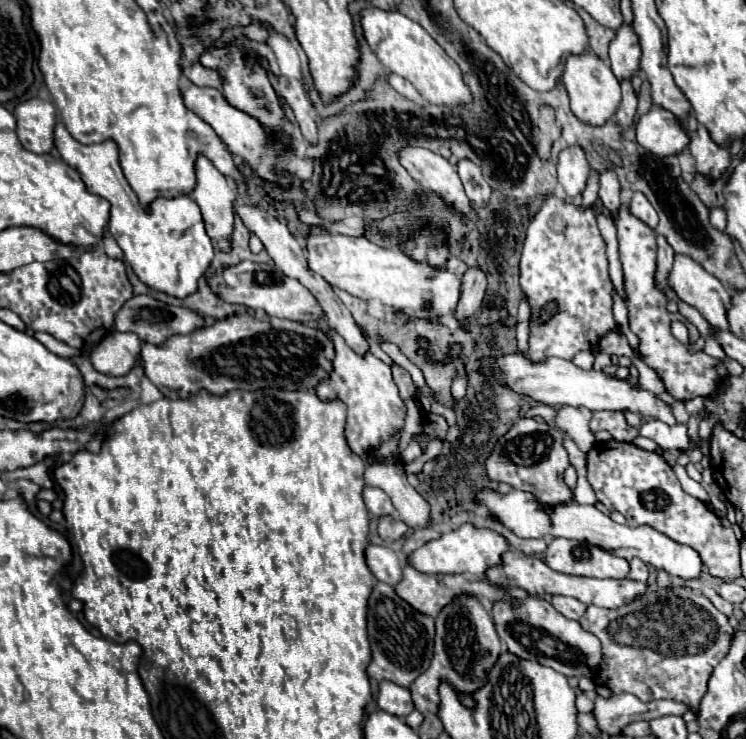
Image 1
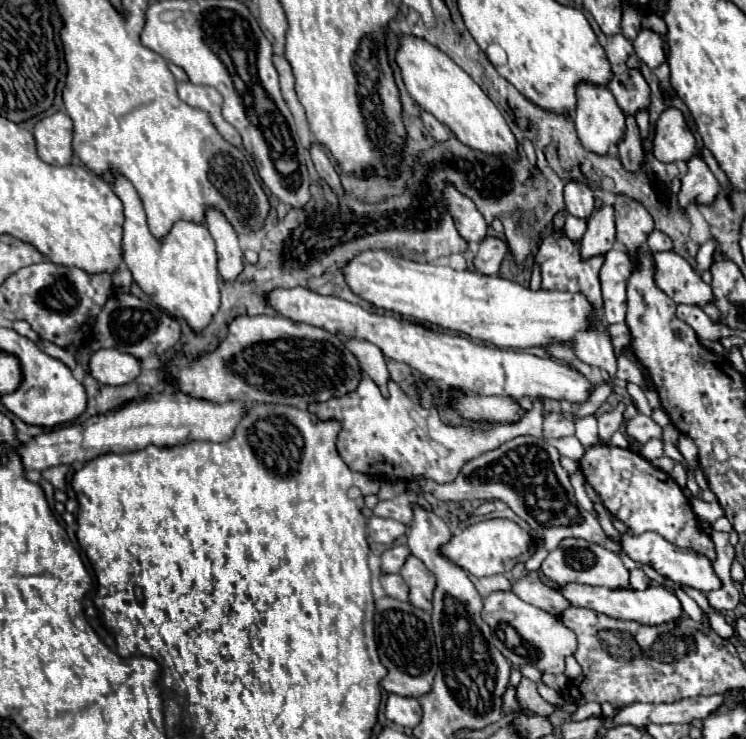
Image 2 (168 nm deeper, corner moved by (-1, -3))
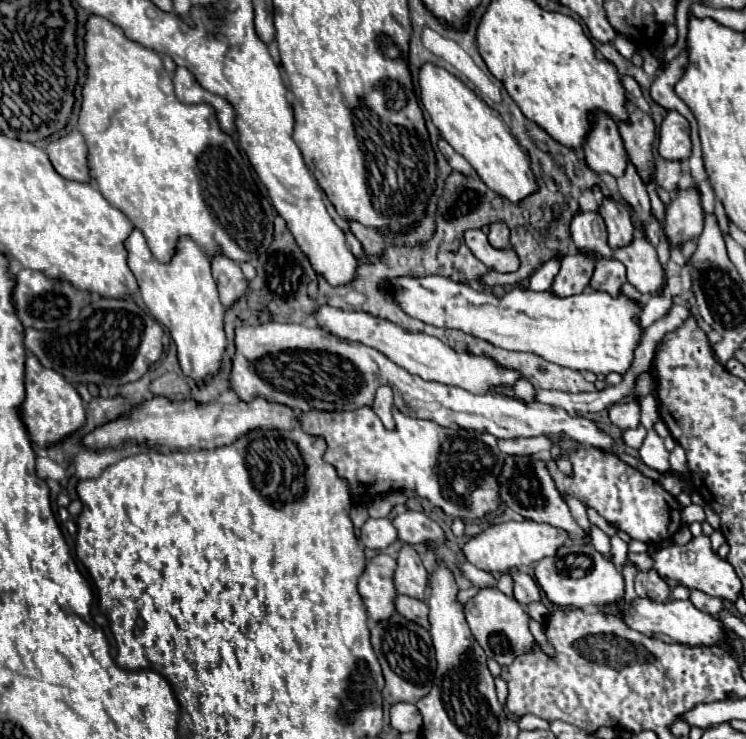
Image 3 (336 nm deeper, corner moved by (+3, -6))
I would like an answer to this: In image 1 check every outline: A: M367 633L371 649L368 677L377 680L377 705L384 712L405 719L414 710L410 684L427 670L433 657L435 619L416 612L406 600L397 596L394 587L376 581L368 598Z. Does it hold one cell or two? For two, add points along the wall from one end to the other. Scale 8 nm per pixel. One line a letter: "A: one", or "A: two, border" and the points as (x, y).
A: two, border (380, 683), (383, 679), (388, 679), (398, 685), (408, 687)

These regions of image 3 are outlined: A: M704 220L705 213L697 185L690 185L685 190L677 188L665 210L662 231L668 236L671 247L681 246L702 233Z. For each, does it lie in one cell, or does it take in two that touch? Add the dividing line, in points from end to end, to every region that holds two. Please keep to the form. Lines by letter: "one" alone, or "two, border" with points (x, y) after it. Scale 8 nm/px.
A: one

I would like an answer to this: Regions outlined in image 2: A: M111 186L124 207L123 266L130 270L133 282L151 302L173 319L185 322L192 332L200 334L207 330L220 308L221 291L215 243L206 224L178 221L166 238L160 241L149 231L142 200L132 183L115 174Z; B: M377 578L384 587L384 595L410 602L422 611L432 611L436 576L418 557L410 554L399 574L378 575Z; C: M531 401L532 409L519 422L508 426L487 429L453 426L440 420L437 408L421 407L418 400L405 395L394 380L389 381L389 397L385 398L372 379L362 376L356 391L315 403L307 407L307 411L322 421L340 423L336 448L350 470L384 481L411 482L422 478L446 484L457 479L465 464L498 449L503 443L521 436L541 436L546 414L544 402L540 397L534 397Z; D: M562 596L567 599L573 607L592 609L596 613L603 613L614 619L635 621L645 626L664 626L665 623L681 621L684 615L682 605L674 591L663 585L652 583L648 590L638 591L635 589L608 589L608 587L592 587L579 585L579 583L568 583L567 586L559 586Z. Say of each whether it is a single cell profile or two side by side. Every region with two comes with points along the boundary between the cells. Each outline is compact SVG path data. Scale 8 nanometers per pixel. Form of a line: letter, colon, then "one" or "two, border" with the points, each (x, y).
A: one
B: two, border (399, 573), (408, 587), (409, 601)
C: one
D: one

